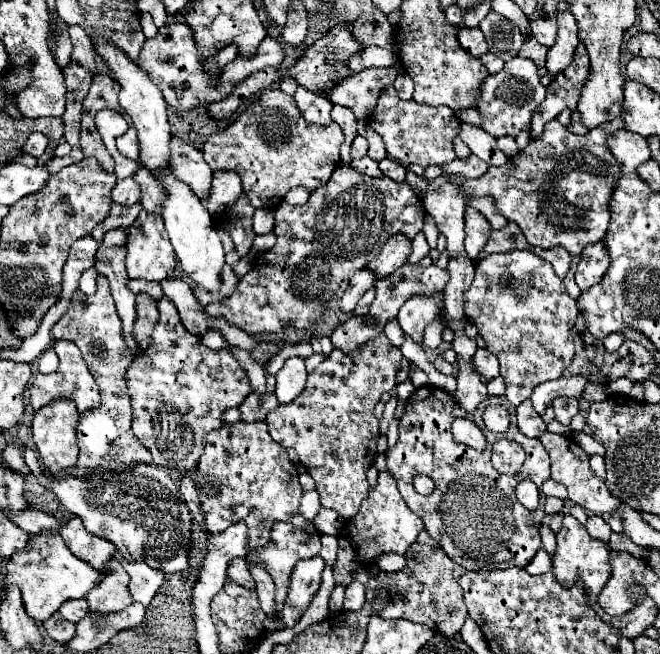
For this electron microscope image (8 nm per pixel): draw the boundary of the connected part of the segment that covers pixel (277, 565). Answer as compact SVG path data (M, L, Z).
M296 514L288 522L274 524L274 528L270 532L270 544L264 550L252 552L248 556L248 562L254 562L254 564L262 562L268 568L268 572L274 580L274 586L276 586L276 598L274 600L278 604L278 614L276 616L282 614L282 608L284 608L284 602L286 602L286 592L288 592L288 580L290 580L294 564L302 558L314 558L314 556L318 556L318 552L320 552L320 532L318 532L318 528L310 520Z

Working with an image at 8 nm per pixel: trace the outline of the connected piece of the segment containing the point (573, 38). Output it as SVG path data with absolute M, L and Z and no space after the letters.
M560 2L558 4L558 34L556 42L550 46L548 56L546 56L546 70L550 76L556 76L564 68L572 64L574 50L578 46L578 26L574 16L568 12L568 4Z

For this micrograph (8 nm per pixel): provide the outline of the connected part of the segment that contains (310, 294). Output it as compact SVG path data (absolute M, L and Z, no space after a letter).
M340 164L334 170L330 182L314 190L306 204L290 206L282 202L276 208L276 246L262 254L258 264L238 282L230 298L210 304L206 310L210 316L222 316L230 324L236 324L254 336L270 336L282 332L284 324L292 324L298 332L308 330L322 318L324 310L320 308L334 296L342 280L348 280L356 270L364 268L374 256L378 256L390 236L406 234L406 238L412 240L422 230L424 218L426 210L422 206L422 200L408 182L398 184L386 176L370 178L362 172L356 172L350 164Z

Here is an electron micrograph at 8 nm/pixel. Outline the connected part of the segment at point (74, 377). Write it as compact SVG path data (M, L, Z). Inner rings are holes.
M56 340L54 342L54 350L60 358L60 366L54 374L48 374L48 376L34 376L32 382L30 382L30 402L32 402L32 408L38 410L40 406L46 406L48 402L56 400L58 396L64 396L64 398L70 398L76 402L78 406L78 412L84 412L88 408L96 408L98 402L100 402L100 396L98 396L98 386L94 382L94 378L90 376L88 372L88 366L78 350L78 346L70 340Z

